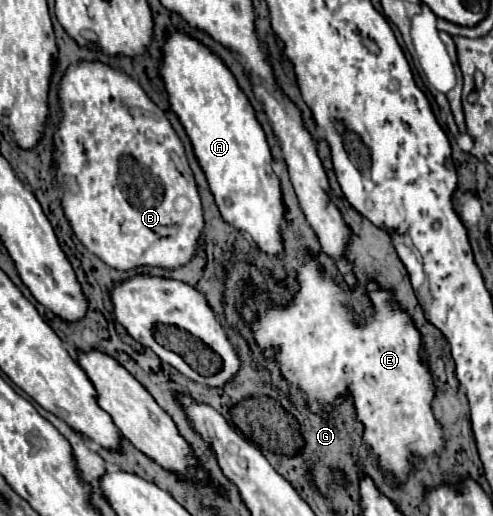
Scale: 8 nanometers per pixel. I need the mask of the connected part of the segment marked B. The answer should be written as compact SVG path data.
M82 59L82 61L68 65L68 69L64 71L64 75L58 83L58 99L60 99L60 109L62 109L62 125L58 127L62 133L62 147L54 149L56 185L60 185L60 195L62 195L60 201L62 201L64 215L68 217L72 231L76 233L80 243L90 253L96 253L106 265L120 269L120 271L128 271L128 269L138 267L138 265L156 265L156 267L174 269L174 267L188 263L192 259L198 243L202 243L202 227L204 227L202 203L198 197L194 175L192 175L188 161L186 161L186 155L184 155L182 141L174 133L174 129L168 123L168 119L164 117L164 113L156 107L156 103L152 103L152 99L144 93L144 89L128 73L124 73L122 69L116 69L108 63L102 63L98 59L92 59L92 61Z

